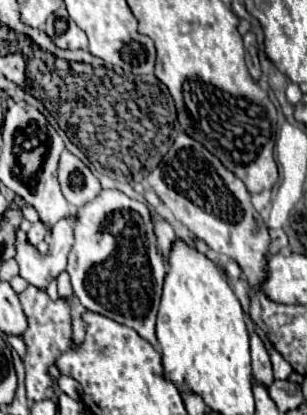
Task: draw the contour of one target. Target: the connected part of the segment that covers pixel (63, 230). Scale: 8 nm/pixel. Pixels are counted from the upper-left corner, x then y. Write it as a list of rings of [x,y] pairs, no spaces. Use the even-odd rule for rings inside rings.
[[[62,218],[50,238],[50,250],[40,254],[26,240],[26,232],[18,230],[16,234],[16,262],[20,266],[20,276],[32,284],[34,288],[48,288],[52,280],[56,280],[66,270],[66,256],[72,246],[72,218]]]

